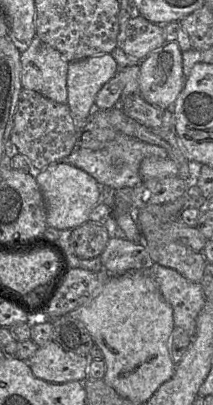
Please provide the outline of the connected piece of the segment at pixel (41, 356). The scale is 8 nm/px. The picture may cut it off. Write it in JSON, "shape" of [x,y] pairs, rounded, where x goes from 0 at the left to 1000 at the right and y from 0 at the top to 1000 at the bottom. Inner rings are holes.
{"shape":[[[254,840],[192,854],[127,891],[155,926],[244,946],[394,941],[413,931],[423,879],[366,879],[305,867]]]}

